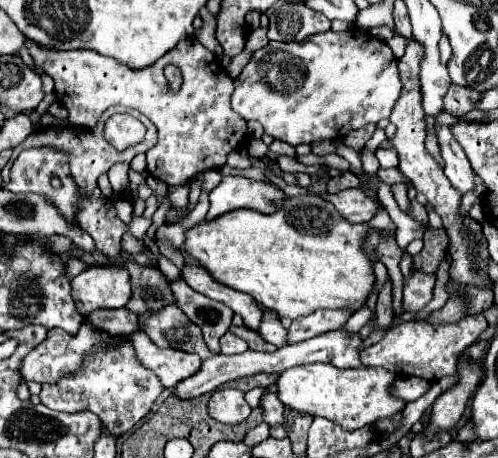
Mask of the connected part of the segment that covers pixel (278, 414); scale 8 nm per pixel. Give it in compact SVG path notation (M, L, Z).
M264 393L260 397L260 407L264 409L264 421L268 425L278 425L278 423L284 423L284 413L286 413L286 407L282 407L282 401L272 395L272 393Z

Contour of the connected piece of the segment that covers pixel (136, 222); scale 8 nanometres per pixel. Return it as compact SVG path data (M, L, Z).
M134 217L134 219L132 219L132 223L130 223L130 227L128 227L128 231L130 231L134 237L144 239L144 235L146 235L146 231L148 231L150 223L152 223L150 219L138 219L138 217Z

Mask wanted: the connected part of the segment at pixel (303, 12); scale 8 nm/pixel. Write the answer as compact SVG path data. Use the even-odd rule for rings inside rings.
M280 1L268 11L270 17L270 41L304 41L314 33L324 33L330 29L330 21L308 9L304 3Z

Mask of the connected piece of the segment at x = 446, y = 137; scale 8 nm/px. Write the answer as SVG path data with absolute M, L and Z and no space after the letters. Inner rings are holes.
M436 123L436 135L438 135L442 159L446 163L444 165L446 177L450 179L454 189L458 189L460 193L470 191L472 185L474 185L474 171L470 167L470 161L468 161L464 149L454 139L454 135L452 135L448 125L438 125Z

